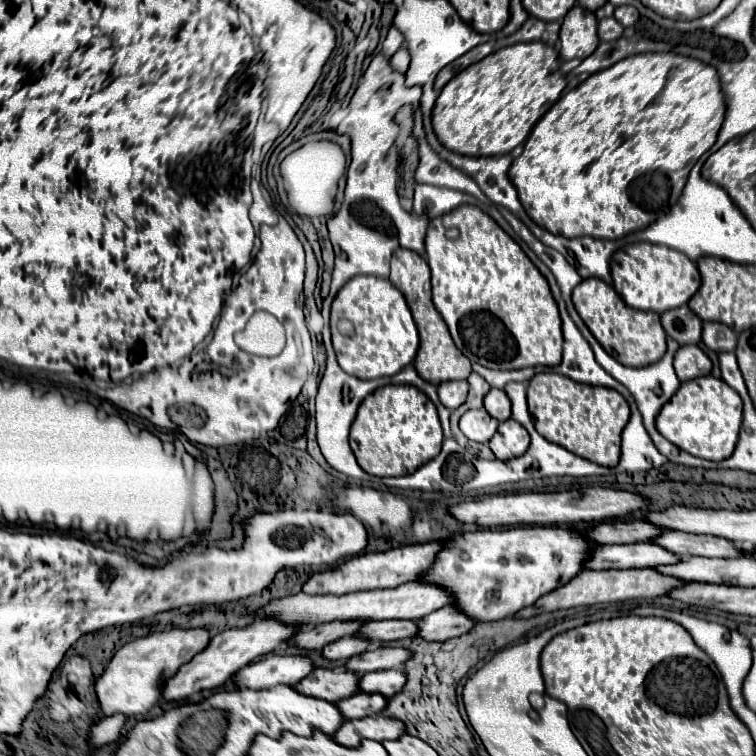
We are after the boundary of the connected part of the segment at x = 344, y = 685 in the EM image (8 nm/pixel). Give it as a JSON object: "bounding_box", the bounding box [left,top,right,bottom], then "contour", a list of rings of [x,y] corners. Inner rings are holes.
{"bounding_box":[293,668,357,702],"contour":[[[345,668],[335,670],[315,670],[305,680],[301,680],[297,686],[293,686],[303,696],[337,702],[343,698],[349,698],[357,692],[357,676],[347,672]]]}

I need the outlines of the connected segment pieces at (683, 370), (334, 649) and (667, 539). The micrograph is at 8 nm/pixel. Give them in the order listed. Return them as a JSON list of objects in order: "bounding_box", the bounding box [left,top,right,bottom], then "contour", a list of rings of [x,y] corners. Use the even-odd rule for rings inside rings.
[{"bounding_box":[675,346,711,382],"contour":[[[681,346],[675,354],[675,374],[681,382],[687,382],[691,378],[699,378],[711,372],[711,360],[703,354],[699,346]]]},{"bounding_box":[321,636,369,660],"contour":[[[345,636],[339,638],[331,644],[327,644],[321,650],[321,656],[327,660],[347,660],[351,656],[357,656],[361,652],[365,652],[369,648],[369,640],[361,640],[361,638],[353,638],[353,636]]]},{"bounding_box":[649,532,737,558],"contour":[[[661,532],[649,540],[667,552],[677,556],[707,556],[707,558],[737,558],[737,546],[725,538],[703,536],[703,534],[685,534],[685,532]]]}]

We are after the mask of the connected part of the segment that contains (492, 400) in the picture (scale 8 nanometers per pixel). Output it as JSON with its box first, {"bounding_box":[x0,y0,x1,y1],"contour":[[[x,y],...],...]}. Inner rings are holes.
{"bounding_box":[485,388,511,422],"contour":[[[491,388],[485,396],[485,410],[499,422],[511,418],[511,402],[503,390]]]}

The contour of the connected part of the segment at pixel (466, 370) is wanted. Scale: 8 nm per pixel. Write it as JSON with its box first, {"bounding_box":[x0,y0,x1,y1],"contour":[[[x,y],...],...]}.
{"bounding_box":[389,248,471,384],"contour":[[[397,248],[393,252],[389,280],[407,298],[407,304],[409,304],[413,318],[415,318],[415,324],[419,328],[421,344],[419,344],[417,356],[413,360],[413,366],[419,372],[419,376],[429,380],[431,384],[441,384],[441,382],[447,382],[447,380],[465,380],[471,374],[471,362],[469,362],[469,358],[465,358],[457,350],[455,342],[451,340],[449,330],[447,330],[447,324],[443,322],[443,318],[439,316],[439,312],[435,310],[435,306],[431,302],[431,272],[429,272],[427,260],[413,250]]]}

